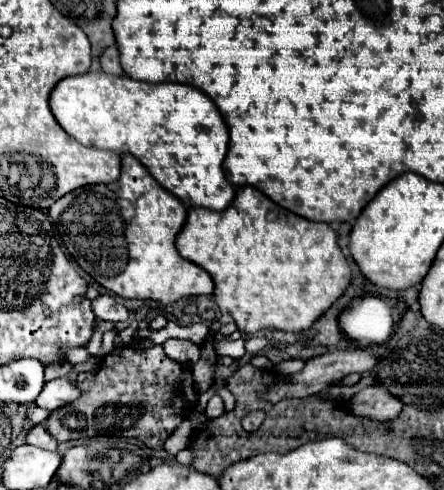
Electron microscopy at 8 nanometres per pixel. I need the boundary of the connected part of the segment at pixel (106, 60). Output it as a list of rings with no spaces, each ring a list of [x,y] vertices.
[[[108,47],[102,57],[100,57],[100,65],[104,73],[110,75],[122,75],[122,67],[120,67],[120,55],[118,55],[118,47]]]

